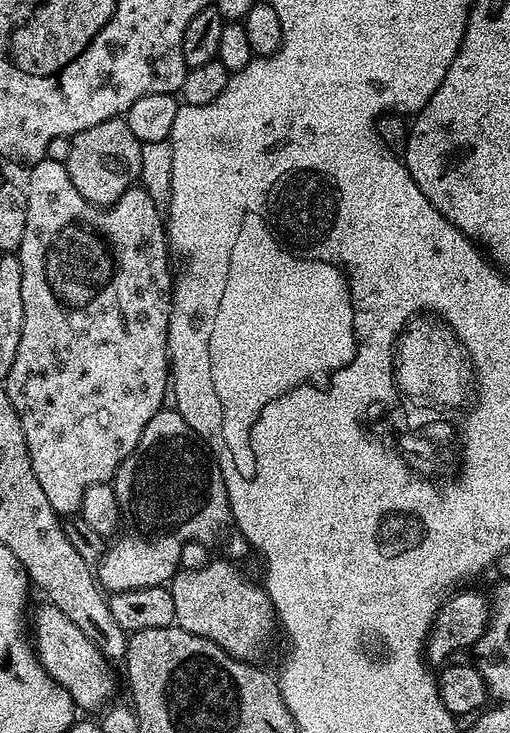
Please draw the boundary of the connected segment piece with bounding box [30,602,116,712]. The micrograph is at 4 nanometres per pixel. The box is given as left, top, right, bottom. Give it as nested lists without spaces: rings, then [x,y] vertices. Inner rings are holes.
[[[47,602],[41,604],[36,617],[30,620],[30,632],[40,665],[54,682],[67,690],[77,709],[85,708],[88,712],[95,708],[103,709],[116,692],[109,660],[100,653],[98,646],[94,646],[94,642],[90,642],[90,638],[86,638],[86,634],[82,634],[82,630],[78,630],[78,626],[74,626],[74,622],[70,622],[70,618],[66,618],[66,614],[62,614],[62,610],[58,610],[58,606]]]

